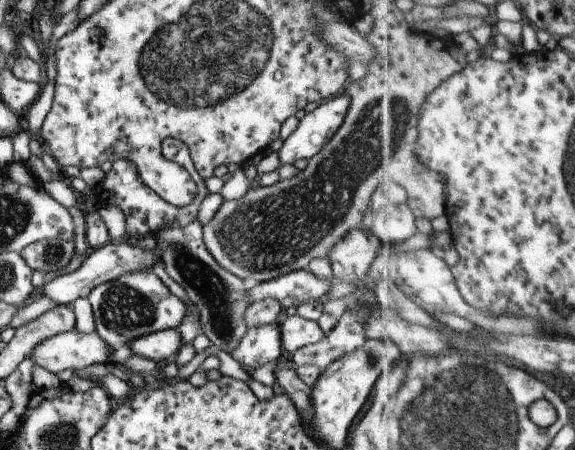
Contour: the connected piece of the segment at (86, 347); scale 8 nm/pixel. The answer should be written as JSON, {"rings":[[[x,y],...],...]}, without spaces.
{"rings":[[[73,329],[41,341],[29,359],[35,365],[57,374],[63,369],[81,371],[91,365],[107,364],[112,352],[97,332],[79,333]]]}

